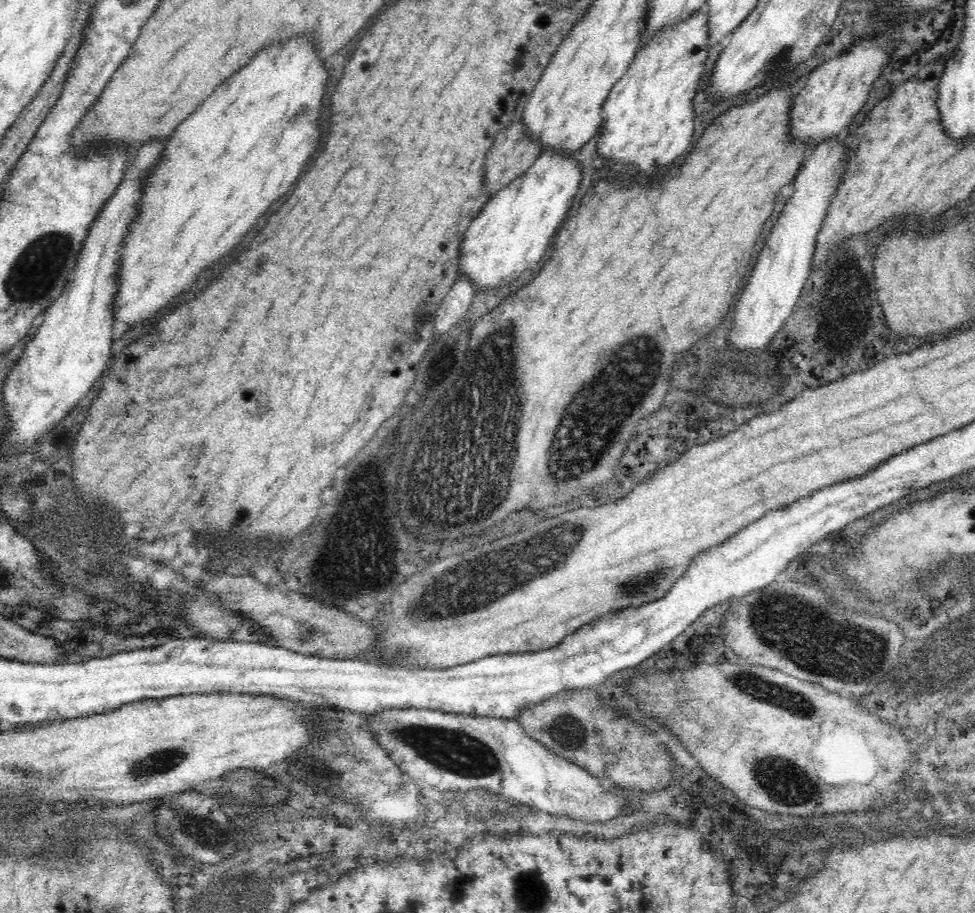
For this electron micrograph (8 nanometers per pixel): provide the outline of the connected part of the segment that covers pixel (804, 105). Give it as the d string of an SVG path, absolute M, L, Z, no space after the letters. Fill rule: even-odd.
M876 36L872 40L864 40L854 45L840 58L834 58L816 68L816 72L810 74L808 82L802 84L802 90L794 96L794 102L790 106L788 118L792 143L804 143L806 147L816 148L820 143L842 136L846 127L868 100L872 86L876 86L882 66L888 64L890 48L892 42L884 44L884 37Z

